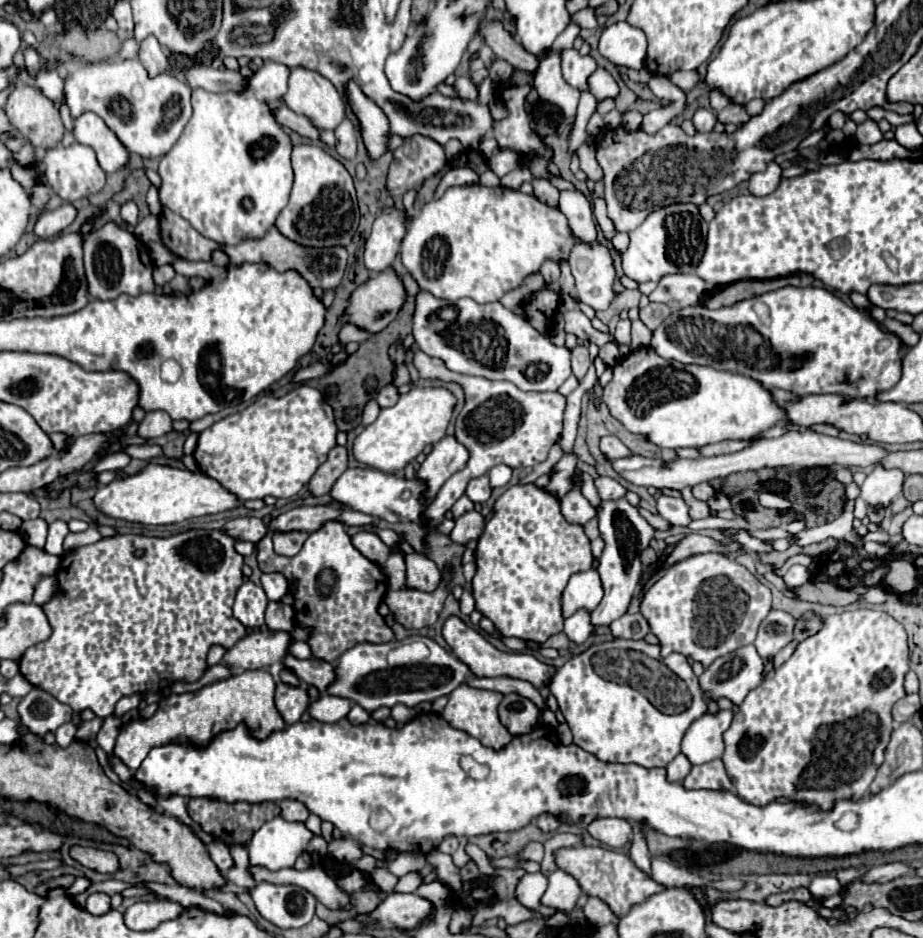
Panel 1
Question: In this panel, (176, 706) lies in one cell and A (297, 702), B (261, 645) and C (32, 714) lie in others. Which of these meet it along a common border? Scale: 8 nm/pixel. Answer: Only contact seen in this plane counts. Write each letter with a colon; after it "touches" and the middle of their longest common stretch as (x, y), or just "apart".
A: touches (276, 707)
B: touches (251, 669)
C: apart

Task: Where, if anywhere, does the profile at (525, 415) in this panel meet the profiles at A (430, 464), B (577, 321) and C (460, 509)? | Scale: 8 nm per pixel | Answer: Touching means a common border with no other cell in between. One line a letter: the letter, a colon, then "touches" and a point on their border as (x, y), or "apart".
A: touches (457, 470)
B: apart
C: touches (456, 500)

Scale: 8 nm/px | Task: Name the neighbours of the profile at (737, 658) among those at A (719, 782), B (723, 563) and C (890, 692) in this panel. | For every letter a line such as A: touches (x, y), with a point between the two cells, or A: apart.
A: apart
B: touches (728, 654)
C: touches (750, 691)

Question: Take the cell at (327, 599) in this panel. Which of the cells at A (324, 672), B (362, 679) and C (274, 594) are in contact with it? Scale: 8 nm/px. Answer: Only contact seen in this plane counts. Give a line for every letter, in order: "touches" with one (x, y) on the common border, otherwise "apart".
A: touches (324, 659)
B: touches (363, 642)
C: touches (279, 573)

